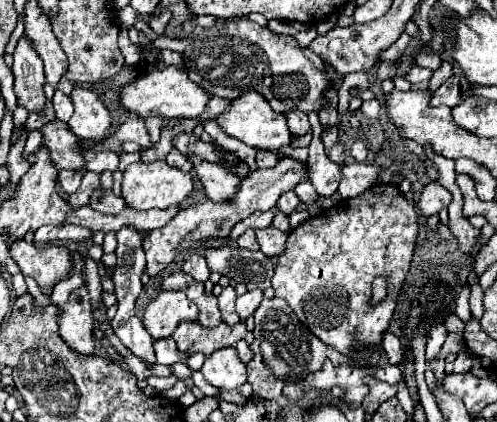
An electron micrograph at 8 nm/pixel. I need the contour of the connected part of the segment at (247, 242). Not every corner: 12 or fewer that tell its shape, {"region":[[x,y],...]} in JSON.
{"region":[[246,229],[236,241],[240,247],[258,249],[254,229]]}

